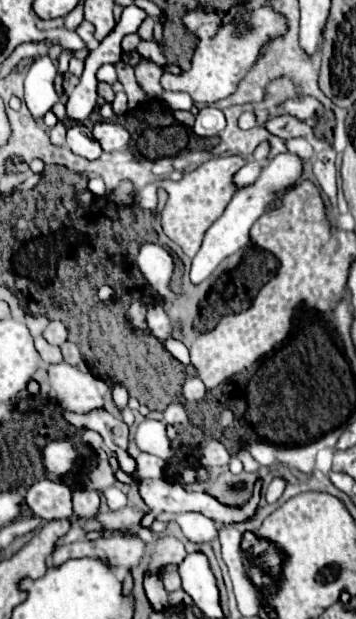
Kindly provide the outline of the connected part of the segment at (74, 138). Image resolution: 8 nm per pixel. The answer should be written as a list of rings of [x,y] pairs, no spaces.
[[[74,125],[74,127],[68,127],[68,133],[66,133],[66,141],[68,141],[68,147],[72,149],[72,153],[84,157],[84,159],[98,159],[102,155],[102,147],[100,143],[92,137],[92,131],[84,125]]]

